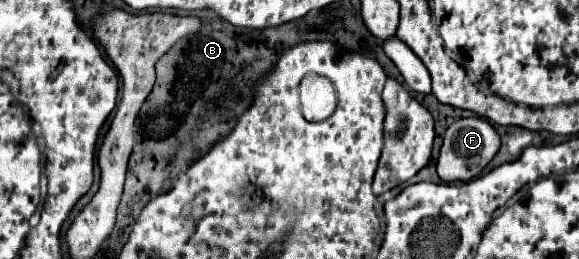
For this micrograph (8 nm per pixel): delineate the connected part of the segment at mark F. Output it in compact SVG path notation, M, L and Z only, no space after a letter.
M481 117L459 119L445 133L443 147L441 147L439 159L437 159L437 173L445 183L471 181L487 167L487 163L495 157L499 147L501 147L501 139L499 139L497 131L489 125L489 121L485 121Z

